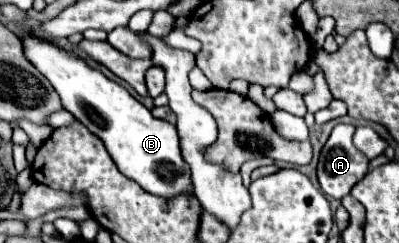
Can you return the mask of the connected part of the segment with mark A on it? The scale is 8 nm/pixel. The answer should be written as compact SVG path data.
M336 125L318 161L318 181L326 195L342 199L368 173L368 159L352 143L356 127Z

